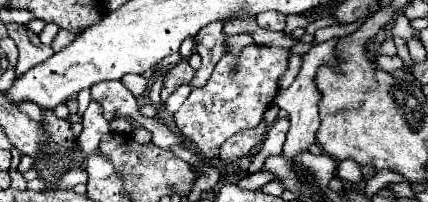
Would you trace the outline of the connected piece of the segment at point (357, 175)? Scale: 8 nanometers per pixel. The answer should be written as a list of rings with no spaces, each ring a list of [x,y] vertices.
[[[355,161],[337,163],[337,177],[341,181],[347,181],[347,183],[359,183],[365,179],[365,175],[361,173],[361,167]]]

